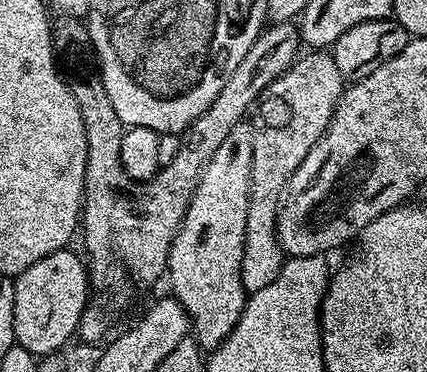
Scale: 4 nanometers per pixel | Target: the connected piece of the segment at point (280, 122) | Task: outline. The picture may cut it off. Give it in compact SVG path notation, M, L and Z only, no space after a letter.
M309 51L298 56L282 77L265 88L251 117L253 127L253 162L251 191L247 207L247 231L243 243L243 287L246 294L263 291L281 274L283 254L277 242L277 214L285 186L291 175L307 159L311 147L327 131L335 107L347 88L335 59L325 51Z

